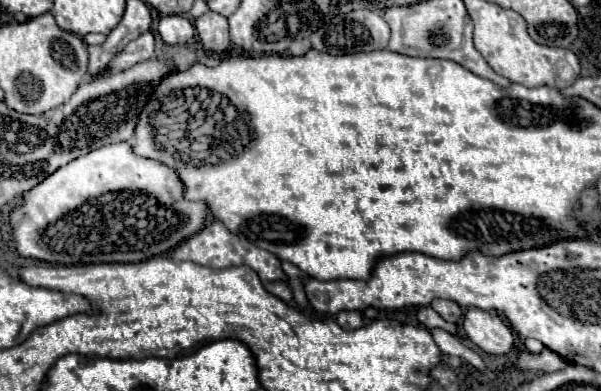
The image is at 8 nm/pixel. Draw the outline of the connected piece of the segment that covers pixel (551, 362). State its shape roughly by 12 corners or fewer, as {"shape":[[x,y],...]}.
{"shape":[[543,349],[539,355],[525,351],[519,359],[521,369],[559,371],[567,363]]}

